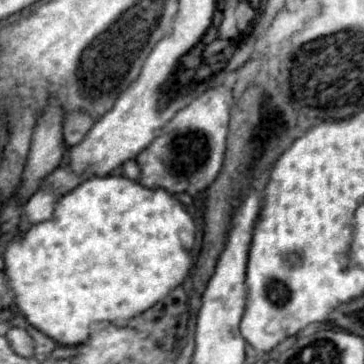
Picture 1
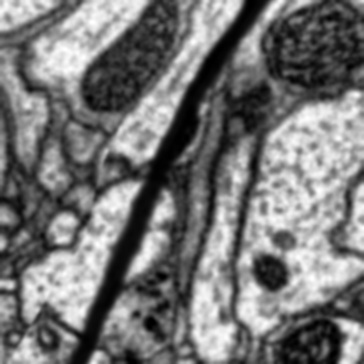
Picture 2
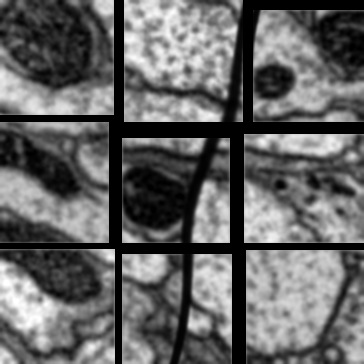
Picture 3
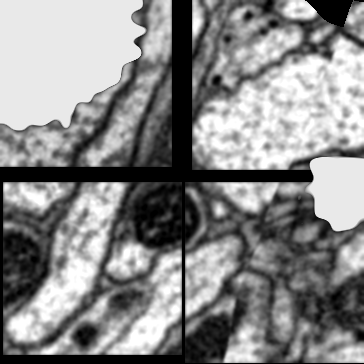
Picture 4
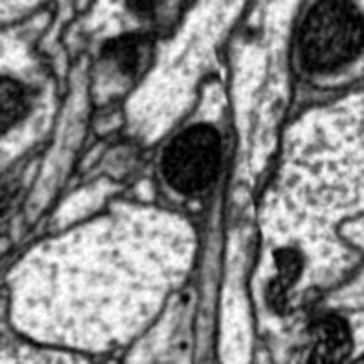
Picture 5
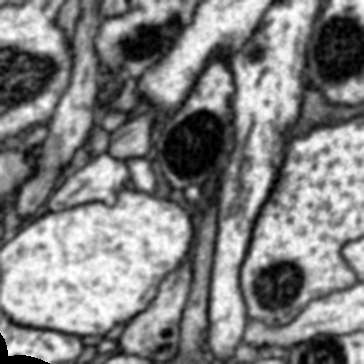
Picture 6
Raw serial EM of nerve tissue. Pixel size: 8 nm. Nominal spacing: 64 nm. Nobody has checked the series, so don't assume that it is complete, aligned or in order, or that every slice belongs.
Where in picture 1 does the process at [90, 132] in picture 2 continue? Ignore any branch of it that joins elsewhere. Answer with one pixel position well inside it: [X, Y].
[76, 125]

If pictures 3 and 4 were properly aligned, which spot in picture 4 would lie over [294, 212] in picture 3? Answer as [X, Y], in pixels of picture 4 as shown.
[247, 75]

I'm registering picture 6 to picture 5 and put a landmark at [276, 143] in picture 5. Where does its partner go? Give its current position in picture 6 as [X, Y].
[280, 160]

